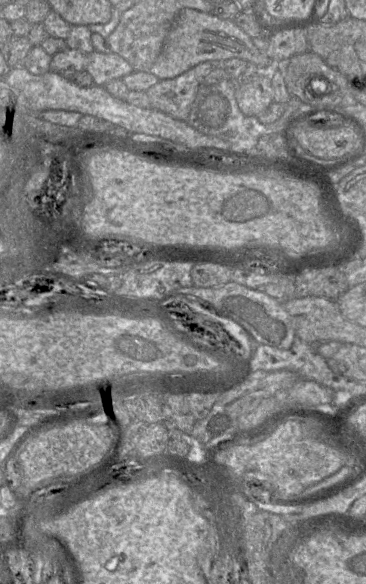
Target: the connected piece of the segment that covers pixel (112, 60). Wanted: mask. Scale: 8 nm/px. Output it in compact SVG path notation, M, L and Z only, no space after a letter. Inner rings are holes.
M94 50L87 56L86 71L92 76L94 84L105 86L114 79L134 72L131 64L116 53L101 53Z

